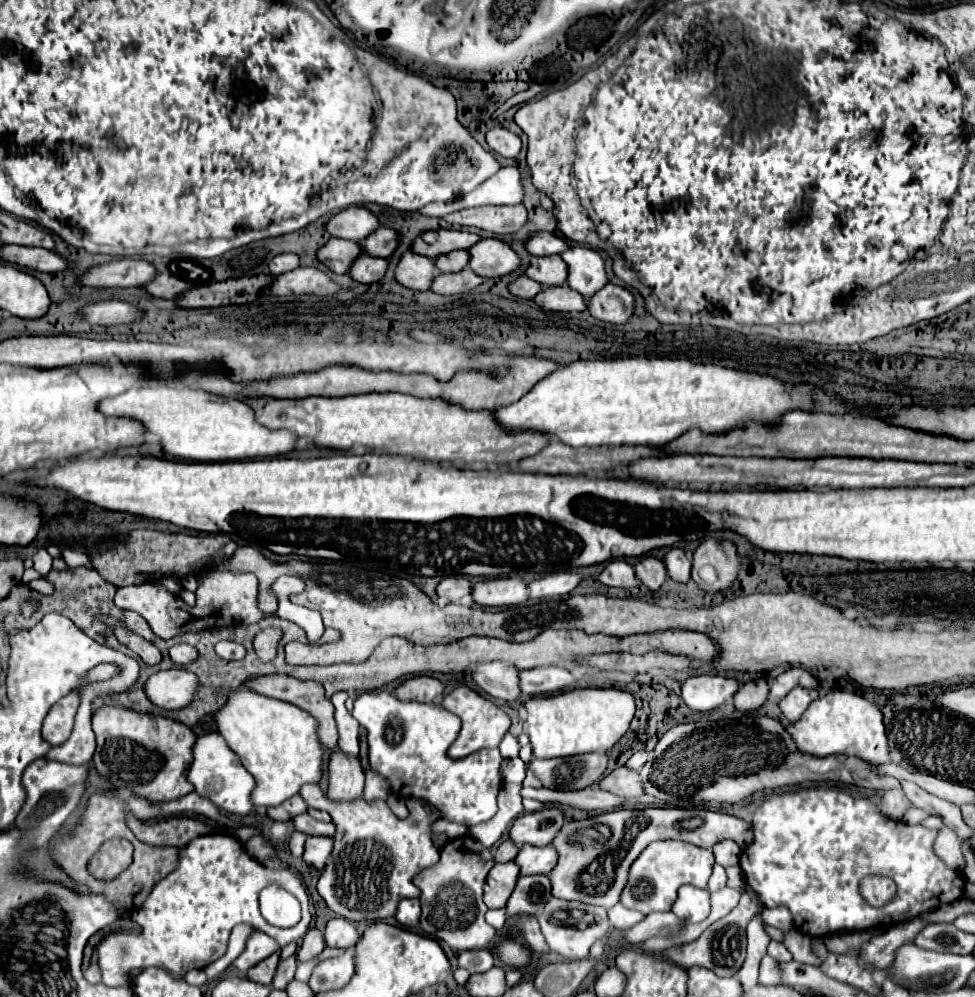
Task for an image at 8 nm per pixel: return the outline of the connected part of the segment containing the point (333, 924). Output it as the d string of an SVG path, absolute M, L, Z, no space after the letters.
M332 918L326 924L324 940L330 948L352 948L358 942L358 932L354 924L346 918Z

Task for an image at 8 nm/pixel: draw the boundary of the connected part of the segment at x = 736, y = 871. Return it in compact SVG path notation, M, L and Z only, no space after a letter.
M734 866L734 868L728 868L728 886L730 888L742 888L744 884L744 874L740 870L740 866Z

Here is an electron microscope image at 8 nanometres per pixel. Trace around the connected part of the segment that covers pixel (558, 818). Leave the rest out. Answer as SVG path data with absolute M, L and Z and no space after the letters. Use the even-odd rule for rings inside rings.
M546 806L540 812L522 814L514 820L510 828L510 840L516 846L530 844L530 846L548 846L552 838L564 824L564 816L560 808Z

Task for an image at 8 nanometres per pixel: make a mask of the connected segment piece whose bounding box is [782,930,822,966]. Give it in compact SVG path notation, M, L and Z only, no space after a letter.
M792 932L792 934L784 934L784 940L782 940L782 944L794 954L794 958L796 960L800 960L800 962L810 962L810 964L820 964L822 960L820 958L814 958L814 954L812 954L812 950L810 950L810 938L808 936L804 936L804 934L800 934L800 932Z

